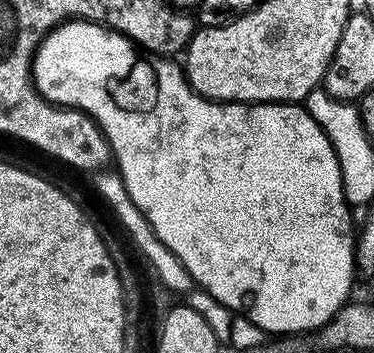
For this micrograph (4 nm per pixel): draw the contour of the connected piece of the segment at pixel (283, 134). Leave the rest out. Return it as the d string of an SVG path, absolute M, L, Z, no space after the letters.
M76 19L61 23L46 34L34 53L32 78L34 88L49 103L58 107L73 107L83 111L104 133L110 146L113 166L121 176L127 193L143 214L159 241L175 254L187 273L201 290L224 304L235 316L247 315L262 331L271 331L274 337L302 337L313 333L336 317L338 310L351 298L350 290L356 280L356 227L350 224L352 208L346 202L340 181L340 165L328 137L312 121L305 106L297 103L220 103L205 99L186 82L186 73L170 57L151 57L143 53L129 37L112 31L101 23L87 23Z

